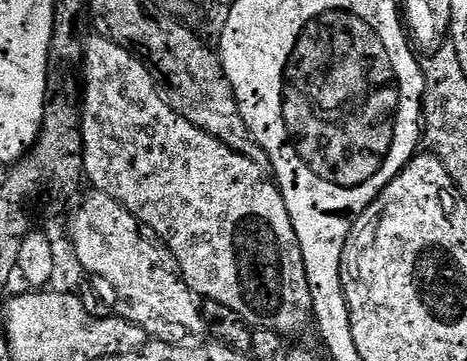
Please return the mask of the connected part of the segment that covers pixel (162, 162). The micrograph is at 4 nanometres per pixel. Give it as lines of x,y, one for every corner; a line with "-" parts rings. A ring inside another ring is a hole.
98,34
92,35
92,40
89,39
83,45
83,62
81,65
81,133
83,137
83,170
86,179
91,180
90,187
97,192
104,192
109,194
109,198
119,201
119,205
122,206
126,212
130,212
136,220
139,221
140,225
144,229
152,228
157,235
160,236
158,239
161,241
162,247
167,248
171,252
171,257
175,260
175,267
179,270
179,275
183,277
183,281
187,284
188,288
195,293
196,297
202,298
203,300
212,300
217,302
221,306
229,306
229,310
233,310
237,313
240,318
246,324
250,324
252,329
264,328
270,332
275,332
279,336
284,338
292,338
298,332
303,332
312,323
313,317
311,315
311,295
309,294
309,282
305,278
305,262
301,258
301,250
299,249
299,243
297,242
297,234
293,230
293,222
289,218
289,210
285,206
283,201
283,195
279,193
278,187
268,177
264,172
261,171
257,166
253,166
253,162
249,162
249,158
245,158
241,154
237,154
233,150
229,150
229,146
225,146
217,138
213,138
209,134
205,134
200,130
200,128
195,128
189,123
185,118
181,118
176,114
169,105
163,101
162,95
158,88
155,87
155,79
149,74
149,70
137,59
135,56
130,56
125,50
121,50
121,46
117,46
112,40
107,40
105,37

